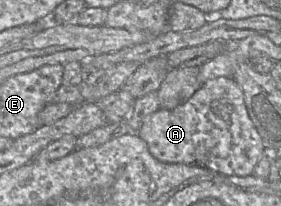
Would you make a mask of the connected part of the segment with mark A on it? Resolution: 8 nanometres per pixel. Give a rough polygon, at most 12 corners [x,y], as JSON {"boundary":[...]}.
{"boundary":[[233,76],[159,108],[158,161],[251,175],[265,148]]}

